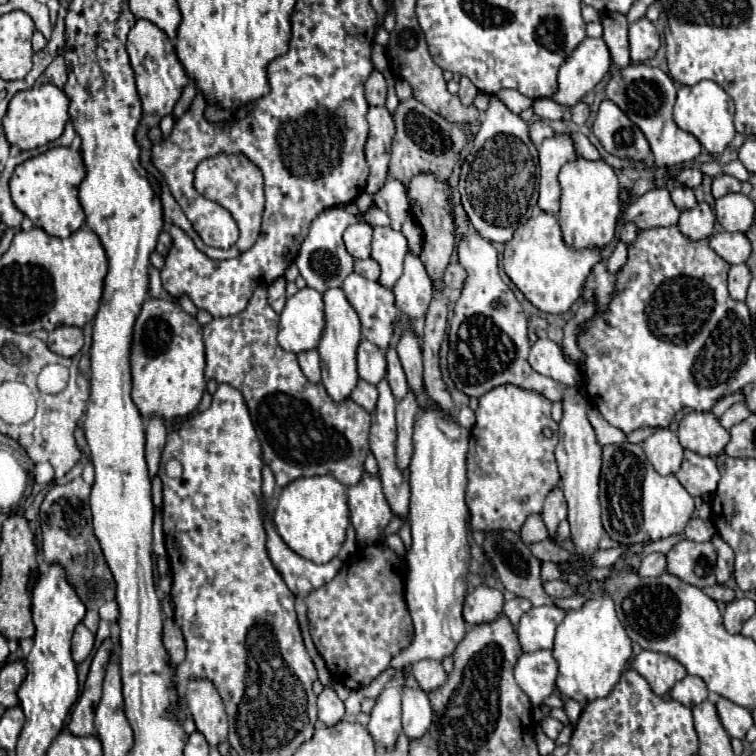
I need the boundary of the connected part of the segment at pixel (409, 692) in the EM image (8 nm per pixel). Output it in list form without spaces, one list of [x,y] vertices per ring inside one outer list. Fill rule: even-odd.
[[[406,688],[402,694],[402,728],[408,740],[420,740],[432,724],[432,708],[428,696],[416,688]]]

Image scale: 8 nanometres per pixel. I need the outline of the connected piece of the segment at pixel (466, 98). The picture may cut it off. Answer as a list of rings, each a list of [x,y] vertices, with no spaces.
[[[462,76],[459,81],[459,97],[462,97],[462,102],[468,106],[468,104],[472,104],[472,100],[474,100],[474,96],[476,96],[476,92],[478,92],[478,88],[466,78],[466,76]]]

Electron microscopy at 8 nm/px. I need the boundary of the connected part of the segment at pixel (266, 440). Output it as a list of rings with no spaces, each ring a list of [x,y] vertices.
[[[258,288],[246,310],[242,310],[236,316],[214,318],[210,324],[206,324],[204,344],[206,344],[206,362],[210,362],[206,364],[206,378],[216,380],[218,384],[226,382],[242,392],[262,446],[262,460],[264,464],[270,464],[276,484],[280,488],[296,478],[316,474],[330,474],[344,486],[358,484],[364,478],[364,460],[370,452],[368,432],[372,426],[372,418],[356,402],[346,400],[342,404],[336,404],[326,394],[322,384],[308,382],[308,378],[302,374],[298,366],[296,354],[282,350],[276,342],[278,320],[280,316],[270,308],[266,300],[266,288]]]

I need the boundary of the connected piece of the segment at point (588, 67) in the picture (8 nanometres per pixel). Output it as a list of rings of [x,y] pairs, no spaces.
[[[584,38],[560,66],[558,90],[552,100],[562,108],[574,106],[610,72],[610,68],[612,58],[604,38]]]

